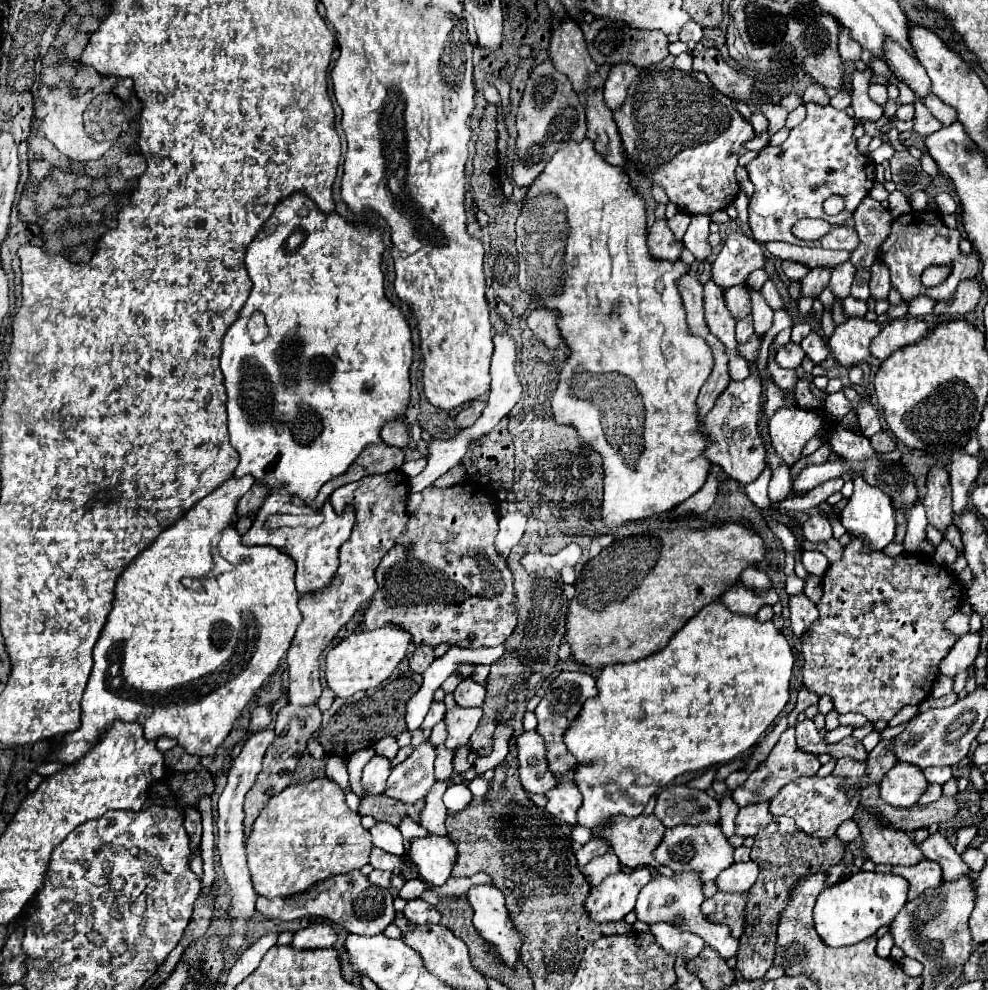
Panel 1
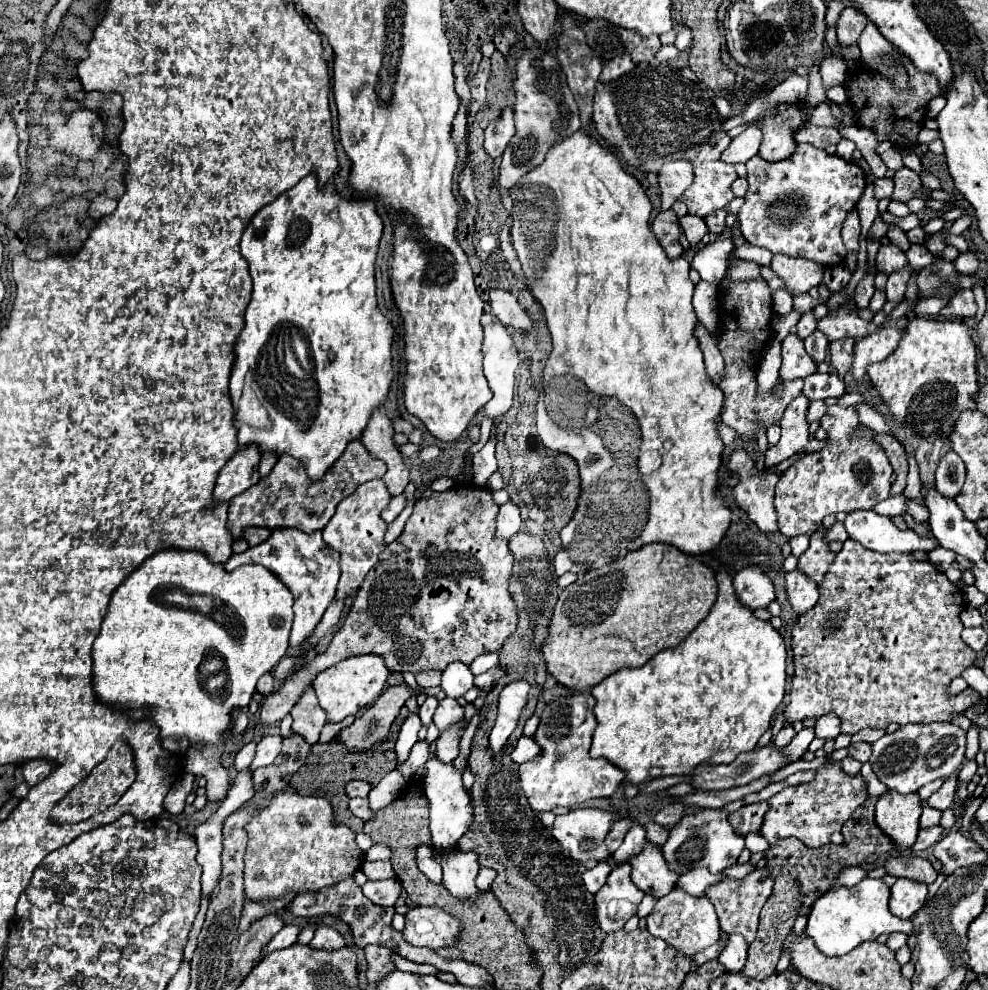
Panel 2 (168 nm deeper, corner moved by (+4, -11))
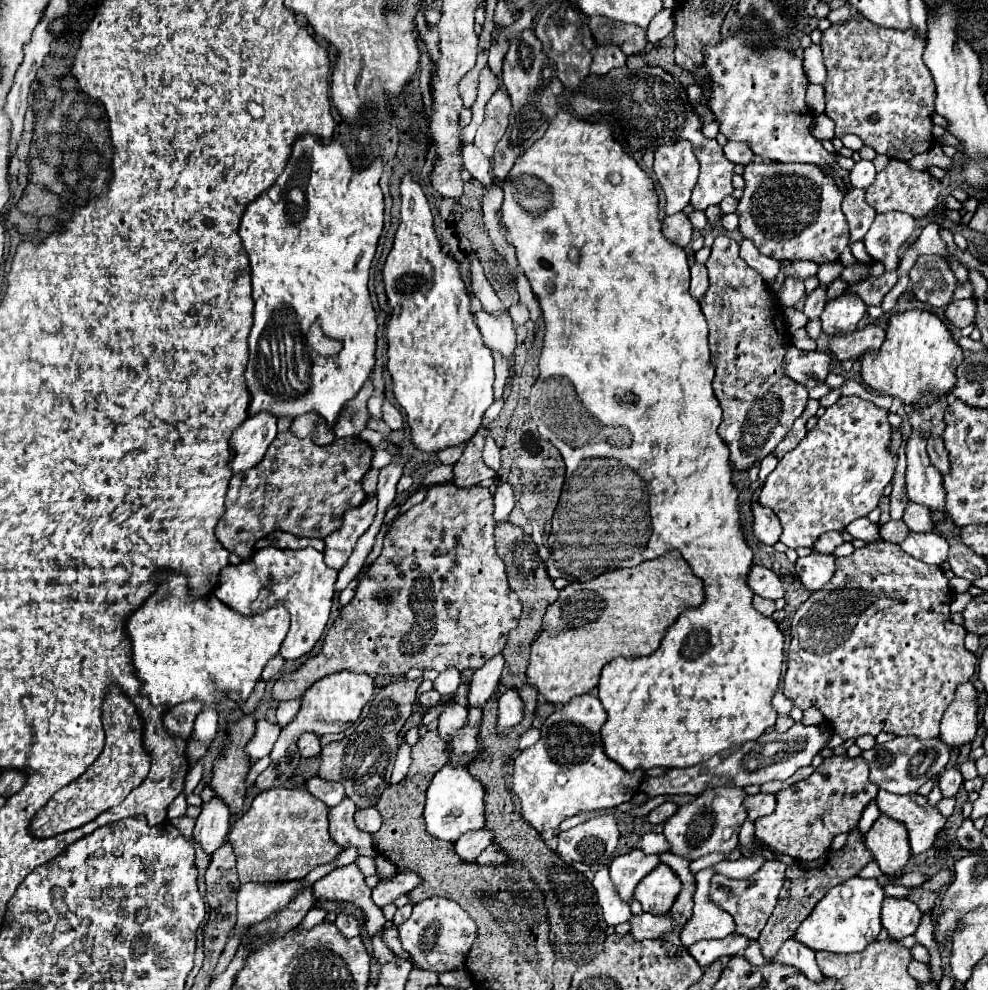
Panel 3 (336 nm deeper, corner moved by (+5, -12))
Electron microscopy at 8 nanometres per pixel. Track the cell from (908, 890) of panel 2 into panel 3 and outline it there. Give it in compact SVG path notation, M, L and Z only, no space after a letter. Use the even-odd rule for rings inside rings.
M884 898L882 904L882 926L888 930L892 940L900 940L916 932L922 912L918 906L906 898Z

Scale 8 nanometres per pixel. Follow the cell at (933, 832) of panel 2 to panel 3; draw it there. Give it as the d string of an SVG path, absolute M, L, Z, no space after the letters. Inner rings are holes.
M878 792L876 802L880 812L906 824L912 854L918 855L933 847L938 833L946 826L946 818L938 808L928 806L926 798L920 794L896 796L890 792Z

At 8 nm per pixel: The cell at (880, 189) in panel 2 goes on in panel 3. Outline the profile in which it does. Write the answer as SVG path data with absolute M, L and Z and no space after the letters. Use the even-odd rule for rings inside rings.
M890 160L888 168L878 172L876 180L866 190L866 202L878 214L898 210L898 212L906 212L906 214L910 214L914 218L930 214L930 210L938 206L940 196L942 196L942 184L938 180L934 180L932 174L928 174L926 170L924 172L910 170L902 160Z

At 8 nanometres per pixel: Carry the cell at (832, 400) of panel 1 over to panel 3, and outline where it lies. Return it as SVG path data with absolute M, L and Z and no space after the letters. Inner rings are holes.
M858 396L840 398L834 406L826 408L824 416L818 418L816 428L814 428L812 432L808 432L806 438L804 438L792 452L788 452L788 454L778 462L776 470L766 478L766 482L764 482L762 490L760 490L758 500L760 500L764 506L772 508L772 510L776 512L776 516L780 518L780 522L782 522L784 532L782 532L782 536L780 536L780 542L786 544L788 548L798 548L798 546L808 546L808 548L810 548L810 546L814 544L814 540L816 540L820 534L824 534L824 532L828 532L828 530L844 530L852 520L862 518L862 516L868 516L868 514L878 506L878 500L882 498L886 484L888 484L888 482L892 480L892 476L894 476L896 456L888 450L888 444L890 444L890 422L888 422L888 412L886 412L884 408L878 408L876 404L872 404L872 402L868 402L868 400L862 400L862 398L858 398Z

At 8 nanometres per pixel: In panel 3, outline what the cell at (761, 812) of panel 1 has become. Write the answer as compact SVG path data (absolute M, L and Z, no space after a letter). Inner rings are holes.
M756 794L756 796L746 796L744 806L748 812L748 820L754 822L756 818L772 814L776 808L776 800L774 794Z

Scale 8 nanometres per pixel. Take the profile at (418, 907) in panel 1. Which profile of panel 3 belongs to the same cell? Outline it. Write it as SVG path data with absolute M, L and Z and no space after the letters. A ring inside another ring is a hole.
M438 896L426 898L424 902L416 904L412 916L398 930L400 930L402 948L412 954L414 964L418 968L432 970L438 974L456 970L460 964L464 964L466 954L476 936L476 924L470 918L470 914L460 904Z

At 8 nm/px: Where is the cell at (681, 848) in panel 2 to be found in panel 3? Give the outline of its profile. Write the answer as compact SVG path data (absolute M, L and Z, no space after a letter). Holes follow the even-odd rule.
M706 788L694 802L680 806L678 812L664 824L664 836L670 844L670 852L692 862L712 852L722 852L728 856L736 850L738 830L746 820L746 810L742 806L744 796L746 792L742 788Z

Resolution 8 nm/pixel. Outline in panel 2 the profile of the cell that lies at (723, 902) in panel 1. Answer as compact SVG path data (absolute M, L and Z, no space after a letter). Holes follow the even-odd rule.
M763 867L763 869L755 869L753 873L745 875L743 879L723 879L719 883L713 883L707 887L705 895L715 905L721 931L729 933L729 935L741 933L747 939L747 943L753 943L755 935L757 935L757 925L759 925L759 911L765 905L765 901L769 899L771 891L773 891L773 875L769 873L767 867Z

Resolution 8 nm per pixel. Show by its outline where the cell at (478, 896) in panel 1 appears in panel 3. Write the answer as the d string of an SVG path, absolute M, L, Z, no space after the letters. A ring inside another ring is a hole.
M480 828L476 832L464 834L456 844L454 850L462 858L462 862L476 862L480 852L492 844L492 832L486 828Z

